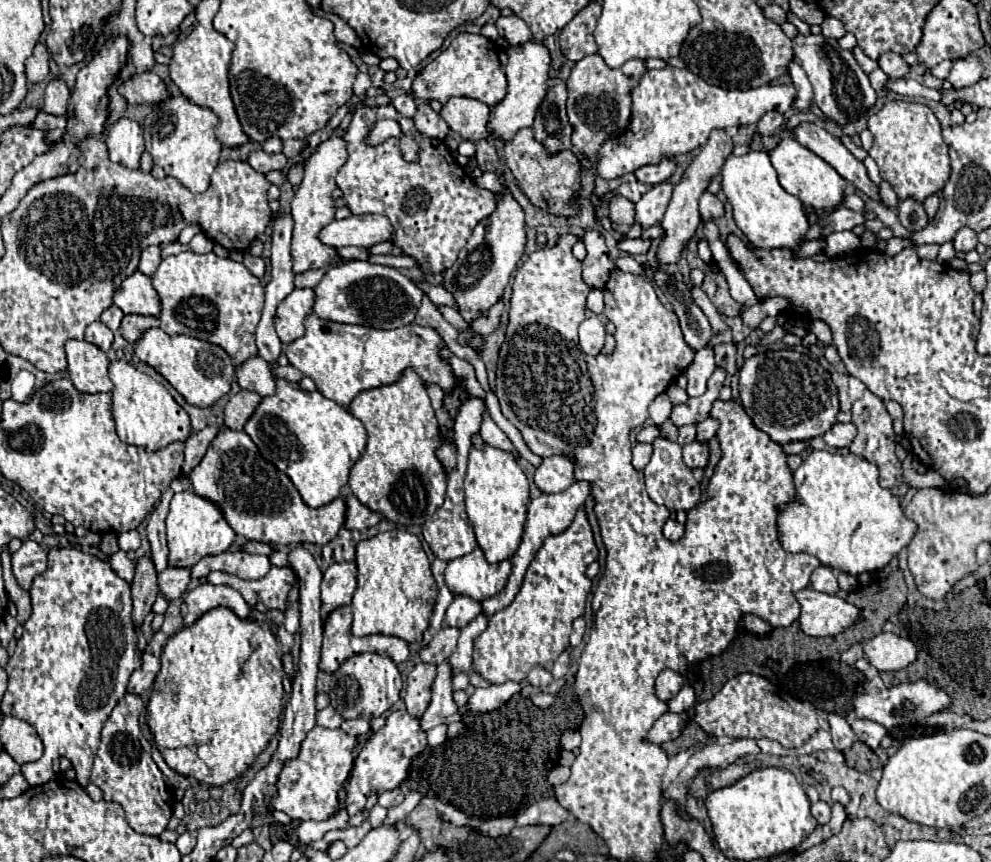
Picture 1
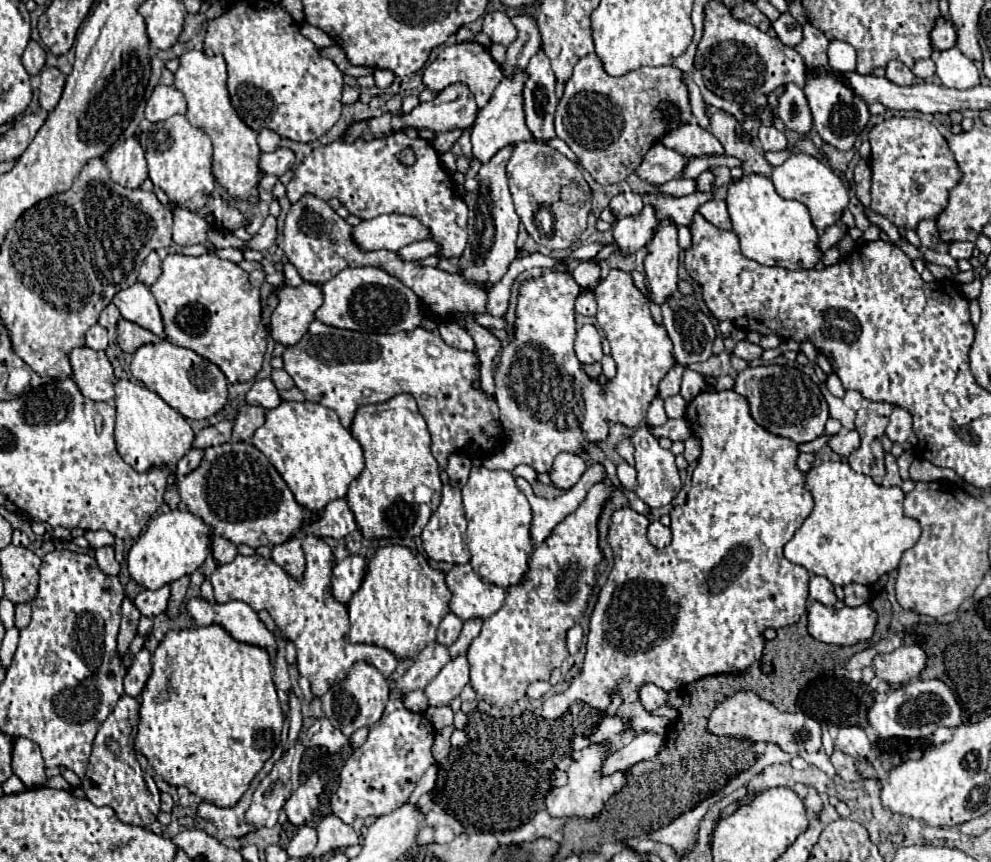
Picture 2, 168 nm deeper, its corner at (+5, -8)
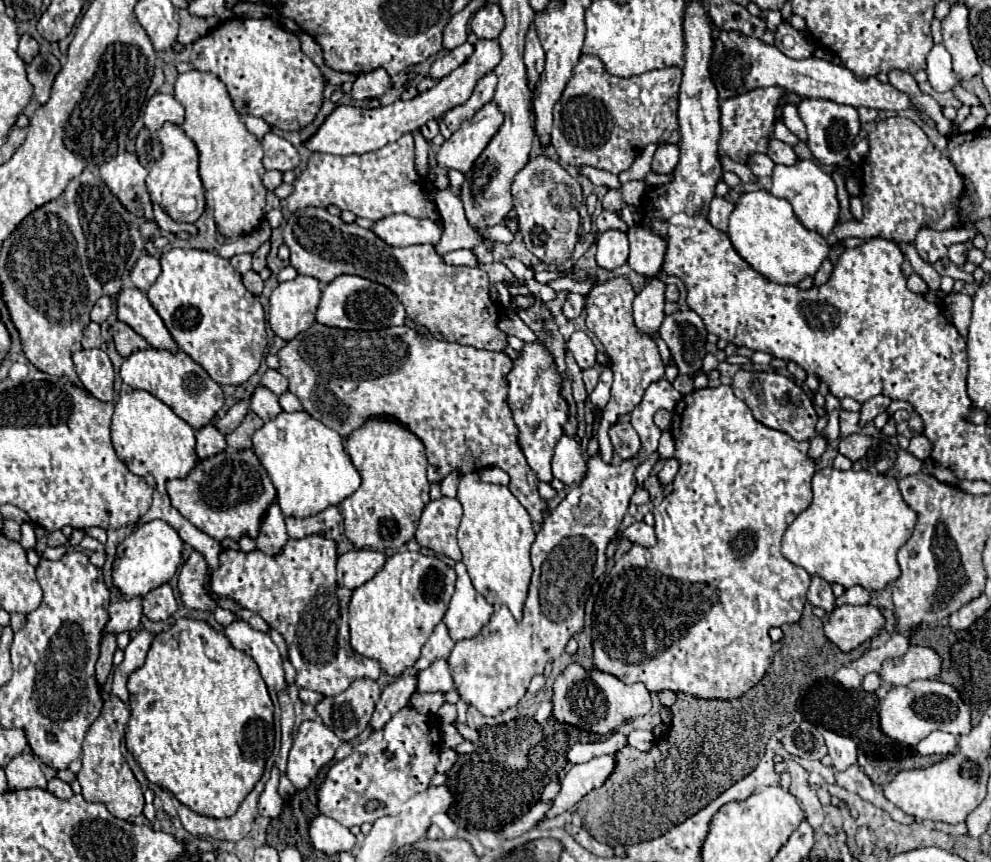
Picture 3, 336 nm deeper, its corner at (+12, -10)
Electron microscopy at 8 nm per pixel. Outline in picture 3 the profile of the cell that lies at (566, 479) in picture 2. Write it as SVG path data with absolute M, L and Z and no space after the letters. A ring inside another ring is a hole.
M562 436L556 444L554 458L552 458L552 474L564 484L574 484L586 472L586 462L582 458L580 446L576 440Z

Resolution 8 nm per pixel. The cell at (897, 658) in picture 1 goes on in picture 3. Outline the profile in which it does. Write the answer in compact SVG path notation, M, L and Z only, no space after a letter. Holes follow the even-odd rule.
M910 646L902 658L882 664L880 678L890 686L906 686L920 678L936 678L940 674L940 656L924 646Z

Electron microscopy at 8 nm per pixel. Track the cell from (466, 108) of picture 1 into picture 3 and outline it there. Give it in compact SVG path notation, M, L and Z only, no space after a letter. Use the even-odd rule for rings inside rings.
M478 40L478 44L474 48L476 50L466 60L466 64L462 64L452 74L438 80L436 86L430 88L428 92L418 94L416 98L412 98L408 102L396 100L394 104L380 106L380 108L338 106L324 120L324 124L320 126L316 136L312 136L306 142L306 148L312 150L312 152L328 152L328 154L342 154L342 156L346 156L346 154L364 154L364 152L378 150L378 148L386 146L388 142L396 142L404 134L420 130L428 120L442 118L448 110L468 102L478 78L484 76L486 72L492 72L500 62L500 46L498 46L496 40Z

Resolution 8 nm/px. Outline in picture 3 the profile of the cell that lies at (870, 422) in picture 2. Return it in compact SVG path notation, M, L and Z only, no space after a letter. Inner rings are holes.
M874 396L874 398L870 398L868 402L864 402L862 408L860 408L860 426L872 424L878 414L886 412L886 408L888 408L890 402L892 402L892 400L886 398L886 396Z

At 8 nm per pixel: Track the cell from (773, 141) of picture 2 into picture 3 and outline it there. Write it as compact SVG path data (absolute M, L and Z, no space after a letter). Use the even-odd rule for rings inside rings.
M768 138L768 152L766 152L776 164L794 164L796 162L796 154L792 150L792 146L776 140L776 138Z

